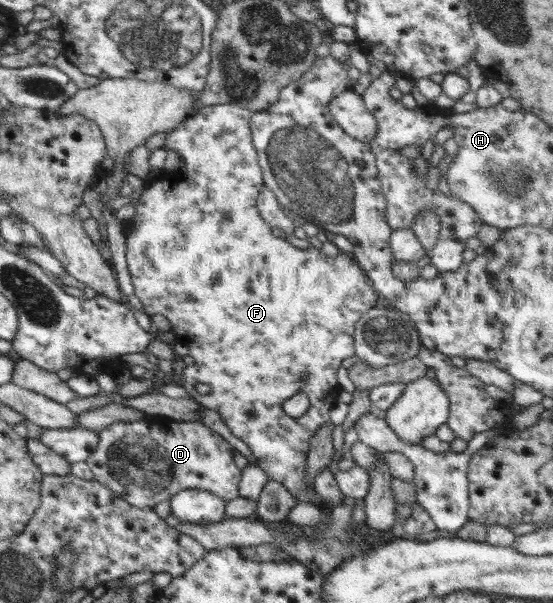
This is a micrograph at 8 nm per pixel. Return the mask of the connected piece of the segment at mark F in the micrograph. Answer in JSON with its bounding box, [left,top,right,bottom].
[122,104,378,504]

